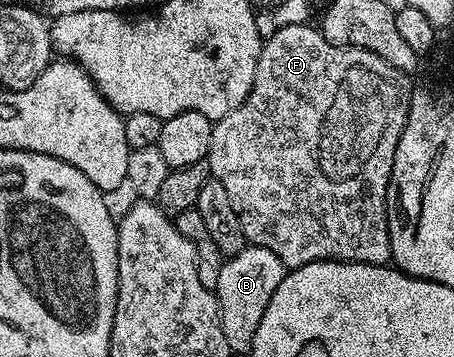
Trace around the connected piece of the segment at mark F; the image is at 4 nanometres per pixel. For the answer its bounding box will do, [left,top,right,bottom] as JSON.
[207,23,414,270]

